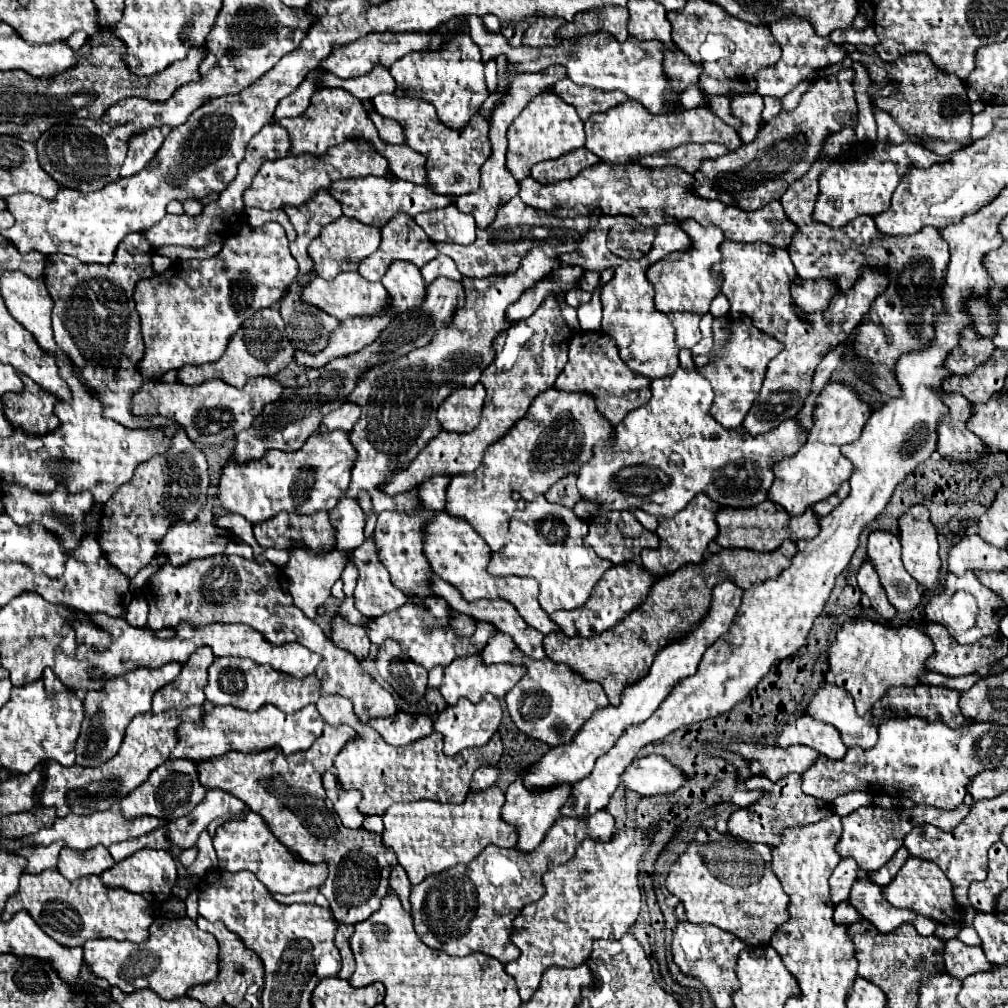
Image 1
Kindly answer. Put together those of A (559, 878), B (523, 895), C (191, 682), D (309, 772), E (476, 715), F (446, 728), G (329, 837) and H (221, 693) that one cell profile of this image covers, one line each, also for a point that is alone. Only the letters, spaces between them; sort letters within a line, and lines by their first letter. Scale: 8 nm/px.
A
B
C
D G
E F
H

